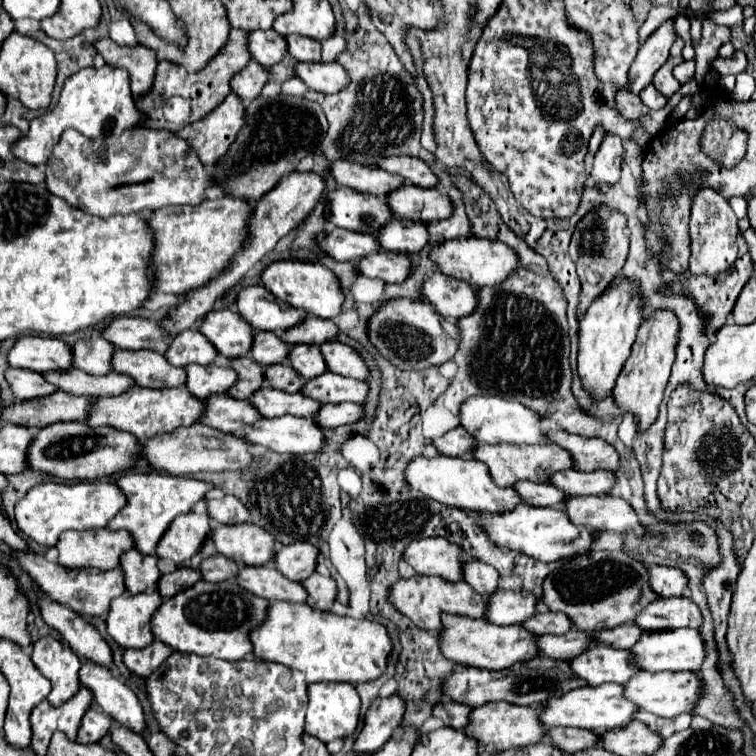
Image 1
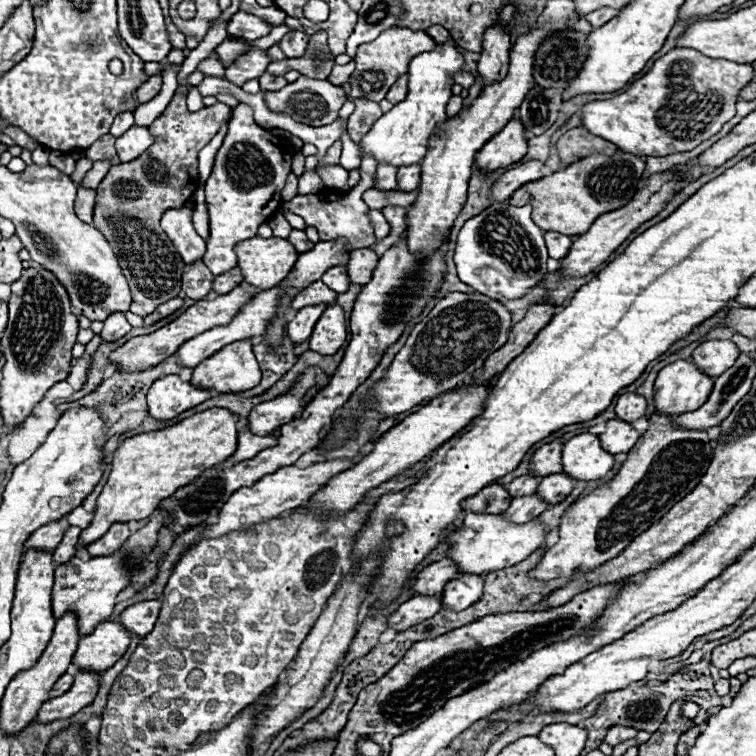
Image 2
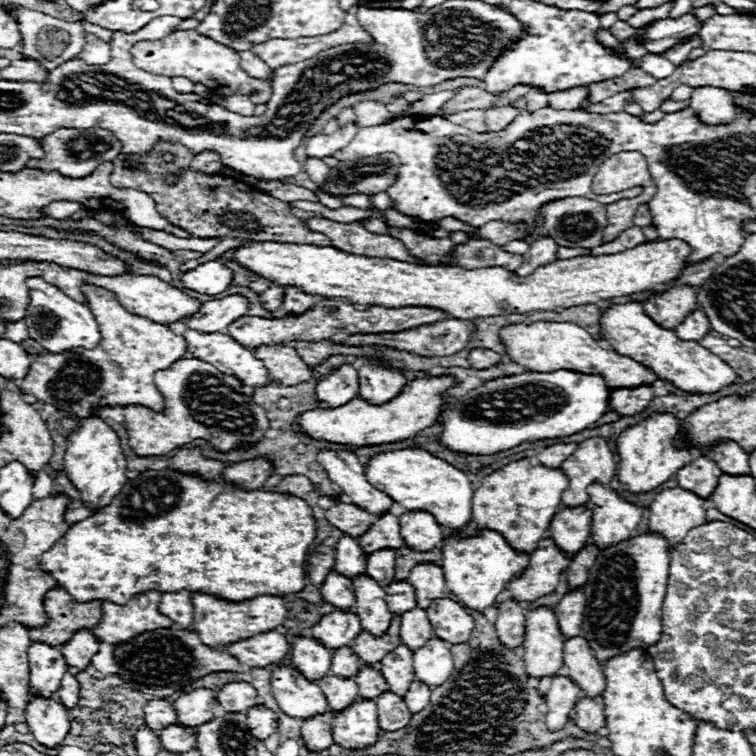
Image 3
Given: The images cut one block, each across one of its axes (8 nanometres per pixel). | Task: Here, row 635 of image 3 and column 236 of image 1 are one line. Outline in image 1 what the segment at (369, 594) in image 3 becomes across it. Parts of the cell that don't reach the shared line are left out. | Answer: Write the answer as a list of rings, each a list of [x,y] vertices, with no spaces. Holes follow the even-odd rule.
[[[216,364],[186,366],[186,374],[188,374],[186,388],[196,398],[208,398],[212,394],[226,392],[238,382],[238,374],[234,372],[234,368],[224,368]]]

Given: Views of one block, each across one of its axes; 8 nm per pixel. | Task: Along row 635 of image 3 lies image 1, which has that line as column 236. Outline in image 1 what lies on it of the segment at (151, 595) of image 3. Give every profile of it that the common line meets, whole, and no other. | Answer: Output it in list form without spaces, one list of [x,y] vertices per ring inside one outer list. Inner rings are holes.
[[[232,92],[230,98],[222,102],[222,106],[216,106],[206,118],[182,128],[178,136],[186,138],[200,160],[214,168],[234,144],[238,130],[244,126],[244,116],[246,108],[240,96]]]

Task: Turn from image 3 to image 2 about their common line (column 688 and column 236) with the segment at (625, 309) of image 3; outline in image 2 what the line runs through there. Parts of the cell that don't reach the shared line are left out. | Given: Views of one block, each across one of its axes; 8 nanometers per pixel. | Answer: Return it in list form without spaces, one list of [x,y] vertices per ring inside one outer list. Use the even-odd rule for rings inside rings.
[[[250,340],[226,344],[202,360],[194,368],[192,380],[198,388],[210,388],[214,394],[236,394],[254,388],[260,382],[260,368],[252,354]]]

